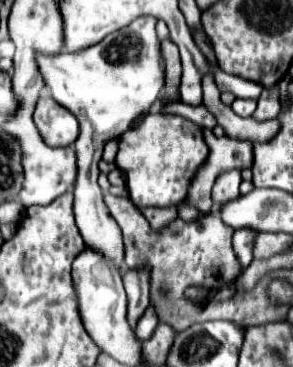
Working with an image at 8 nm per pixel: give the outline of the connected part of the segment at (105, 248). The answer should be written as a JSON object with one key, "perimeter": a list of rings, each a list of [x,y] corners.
{"perimeter":[[[138,17],[136,21],[132,21],[128,27],[110,33],[102,43],[96,43],[88,49],[82,49],[78,53],[58,53],[58,55],[38,55],[36,63],[38,63],[38,71],[44,79],[44,85],[50,89],[52,97],[56,99],[56,103],[60,103],[62,107],[66,107],[70,113],[76,115],[78,123],[80,123],[80,135],[74,143],[76,147],[76,155],[78,155],[78,181],[76,181],[76,189],[74,189],[74,215],[76,215],[76,227],[80,229],[80,235],[84,239],[84,243],[102,253],[110,263],[114,263],[120,273],[124,275],[124,243],[122,243],[122,231],[118,227],[118,223],[114,223],[114,219],[110,217],[104,201],[102,201],[102,191],[96,185],[98,179],[98,161],[102,159],[102,149],[108,141],[120,137],[124,131],[128,131],[140,117],[148,115],[148,109],[152,107],[152,103],[162,95],[164,91],[164,71],[162,71],[162,63],[160,63],[160,41],[156,37],[154,31],[154,23],[156,17]]]}

